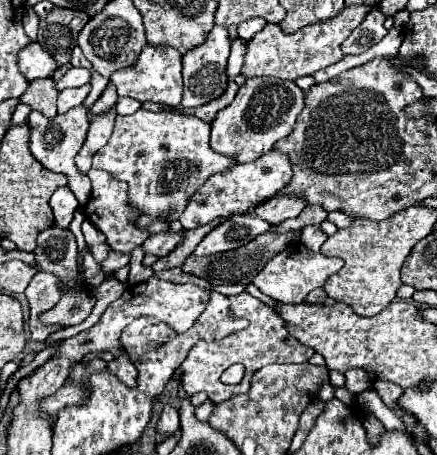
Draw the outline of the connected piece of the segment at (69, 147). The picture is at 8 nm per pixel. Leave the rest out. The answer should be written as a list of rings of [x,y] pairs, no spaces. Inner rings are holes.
[[[74,108],[66,114],[58,114],[54,116],[52,120],[42,116],[40,112],[30,112],[28,116],[28,126],[30,126],[30,152],[32,156],[48,170],[54,170],[54,172],[62,172],[68,176],[68,186],[70,190],[76,194],[78,202],[82,204],[82,200],[88,198],[90,194],[90,180],[86,176],[82,176],[76,166],[74,166],[74,156],[78,154],[78,150],[82,148],[84,140],[86,140],[86,132],[88,132],[88,124],[90,124],[90,118],[88,118],[88,110],[86,108]]]

